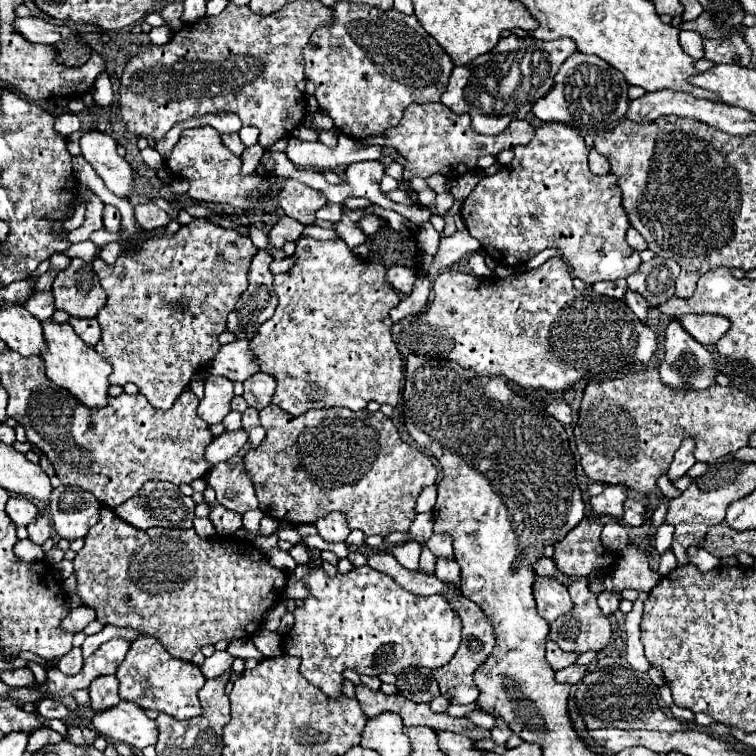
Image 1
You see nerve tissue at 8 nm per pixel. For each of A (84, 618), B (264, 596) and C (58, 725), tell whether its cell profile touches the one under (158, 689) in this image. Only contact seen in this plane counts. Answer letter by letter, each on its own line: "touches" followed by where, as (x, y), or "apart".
A: apart
B: touches (164, 647)
C: apart

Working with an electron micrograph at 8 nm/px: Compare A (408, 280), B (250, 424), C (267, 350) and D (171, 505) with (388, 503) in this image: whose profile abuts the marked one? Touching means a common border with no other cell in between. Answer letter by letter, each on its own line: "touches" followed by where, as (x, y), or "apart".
A: apart
B: touches (264, 431)
C: touches (316, 408)
D: apart

